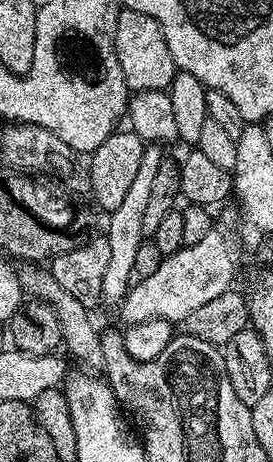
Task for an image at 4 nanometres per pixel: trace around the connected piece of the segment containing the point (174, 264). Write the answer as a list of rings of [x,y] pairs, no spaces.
[[[213,228],[199,244],[183,245],[177,254],[167,255],[150,276],[139,279],[128,291],[124,301],[118,307],[118,313],[125,318],[128,326],[146,320],[166,320],[173,324],[183,323],[194,308],[202,308],[214,296],[222,296],[235,282],[236,265],[240,254],[236,251],[236,242],[228,230]]]

